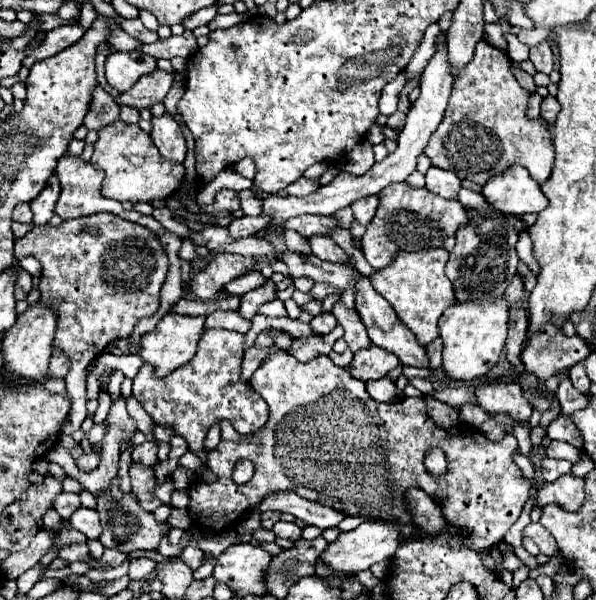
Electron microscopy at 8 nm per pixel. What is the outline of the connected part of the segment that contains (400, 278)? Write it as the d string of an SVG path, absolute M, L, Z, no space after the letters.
M445 248L399 252L391 266L385 266L371 274L373 288L393 306L397 318L415 334L417 342L423 346L427 346L431 340L439 336L437 320L441 318L443 310L451 306L455 300L455 290L443 270L447 258L449 252Z

